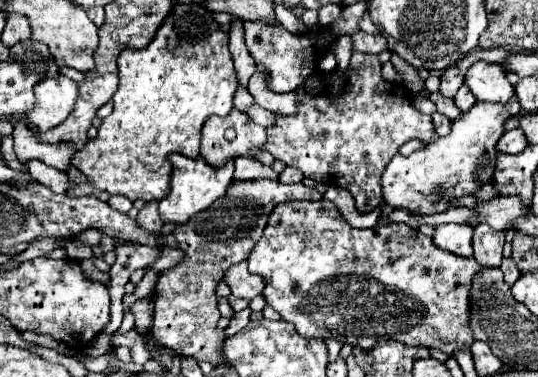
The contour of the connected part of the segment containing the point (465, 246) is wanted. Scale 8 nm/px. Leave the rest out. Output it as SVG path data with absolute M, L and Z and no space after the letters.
M449 223L449 225L437 225L435 227L433 241L443 251L449 251L449 253L455 253L461 257L471 257L473 255L471 235L473 235L473 229L469 225Z

